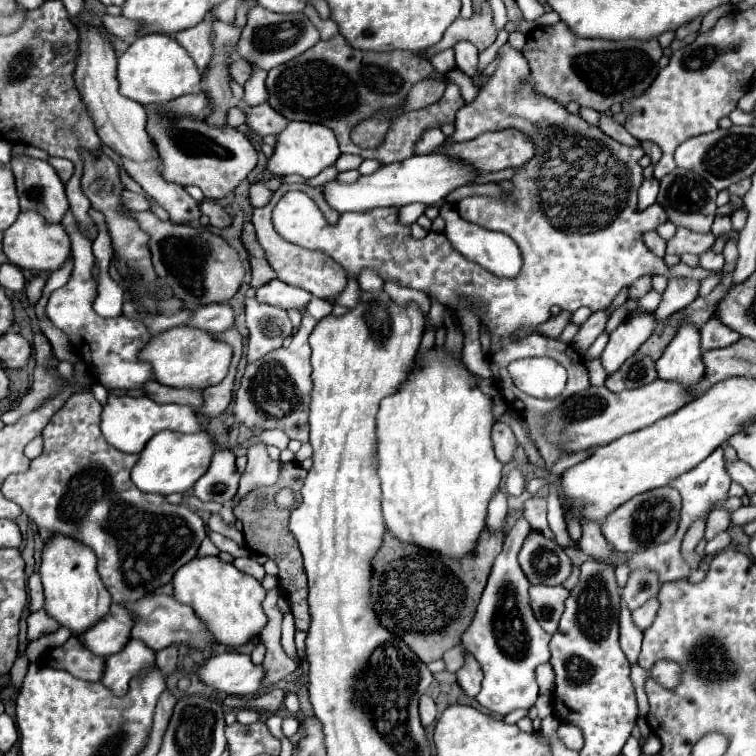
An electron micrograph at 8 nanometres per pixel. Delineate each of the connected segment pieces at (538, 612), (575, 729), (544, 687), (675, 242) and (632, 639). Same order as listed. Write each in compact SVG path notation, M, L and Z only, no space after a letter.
M531 586L529 588L531 610L545 632L553 634L557 630L559 618L563 614L563 602L567 596L569 596L569 590L565 590L563 586Z
M563 722L559 728L559 738L573 750L583 748L583 734L579 734L579 726L571 726L571 724Z
M549 662L537 666L537 684L539 684L539 692L547 694L553 690L553 682L555 682L555 674Z
M678 228L673 238L667 242L666 253L681 256L681 254L703 254L713 246L713 234L695 234L693 230Z
M623 604L621 608L621 648L629 660L629 664L637 664L637 656L641 652L641 634L639 628L635 628L633 620L631 620L631 612L629 608Z

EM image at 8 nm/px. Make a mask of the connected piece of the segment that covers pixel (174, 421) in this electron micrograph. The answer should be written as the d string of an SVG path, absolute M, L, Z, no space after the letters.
M109 396L107 404L103 406L101 416L101 432L105 440L127 454L139 454L143 446L161 430L177 430L177 432L197 432L199 422L197 414L189 406L181 404L157 404L151 398L131 398L131 396Z

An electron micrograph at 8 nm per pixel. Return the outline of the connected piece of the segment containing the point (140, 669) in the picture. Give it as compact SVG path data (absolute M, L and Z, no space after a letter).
M129 640L129 644L107 658L107 666L105 666L105 674L103 674L103 684L117 696L127 694L129 682L135 676L143 676L147 674L151 668L155 668L155 658L157 652L155 650L147 650L147 646L143 646L143 642L139 640Z

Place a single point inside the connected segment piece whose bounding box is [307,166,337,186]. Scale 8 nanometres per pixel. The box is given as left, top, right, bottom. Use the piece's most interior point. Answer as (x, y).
(328, 174)

